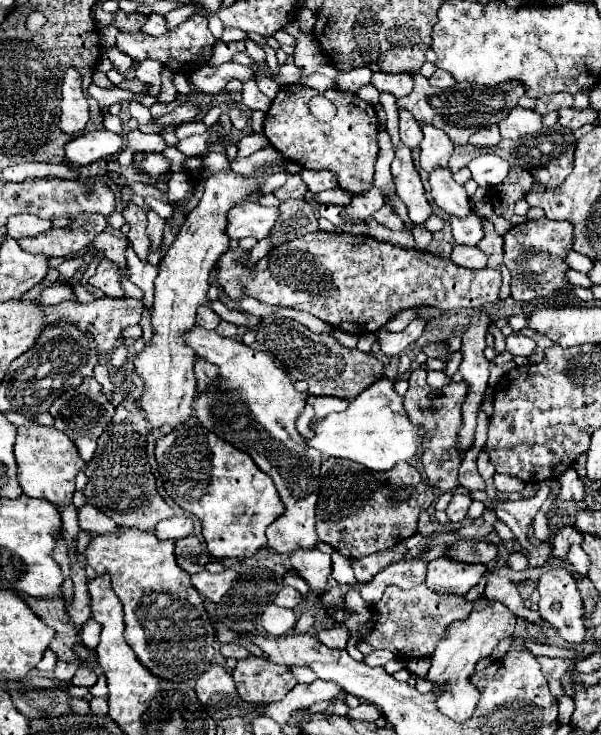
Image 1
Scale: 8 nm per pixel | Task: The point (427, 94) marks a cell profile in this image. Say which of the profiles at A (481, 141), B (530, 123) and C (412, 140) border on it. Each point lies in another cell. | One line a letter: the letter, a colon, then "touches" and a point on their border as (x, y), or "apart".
A: touches (481, 129)
B: touches (507, 114)
C: touches (411, 116)

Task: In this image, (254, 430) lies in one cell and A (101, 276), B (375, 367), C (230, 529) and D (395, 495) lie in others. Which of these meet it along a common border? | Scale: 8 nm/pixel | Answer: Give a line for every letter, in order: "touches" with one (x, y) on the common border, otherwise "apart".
A: apart
B: touches (279, 364)
C: touches (256, 465)
D: touches (316, 501)

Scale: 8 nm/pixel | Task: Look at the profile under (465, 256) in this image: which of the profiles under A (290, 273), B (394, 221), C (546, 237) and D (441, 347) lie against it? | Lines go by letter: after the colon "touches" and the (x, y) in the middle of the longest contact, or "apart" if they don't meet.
A: touches (466, 267)
B: apart
C: apart
D: apart

